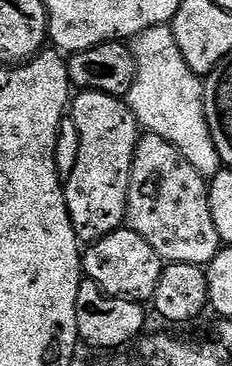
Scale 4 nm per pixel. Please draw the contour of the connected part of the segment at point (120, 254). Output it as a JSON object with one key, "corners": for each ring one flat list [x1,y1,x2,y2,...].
{"corners":[[120,228,99,242,90,243,82,251,83,273,96,282,109,296,128,298,134,302,150,303,157,292,157,280,165,265,163,258,130,228]]}

